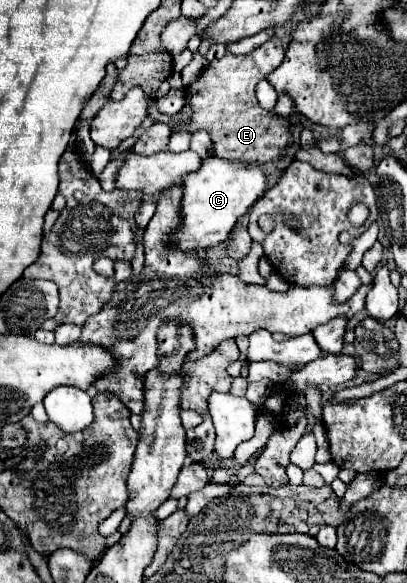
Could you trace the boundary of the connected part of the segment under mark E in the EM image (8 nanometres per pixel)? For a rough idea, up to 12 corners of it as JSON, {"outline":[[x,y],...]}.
{"outline":[[275,35],[225,53],[187,87],[191,129],[213,155],[267,163],[291,123],[259,107],[257,83],[285,57]]}

